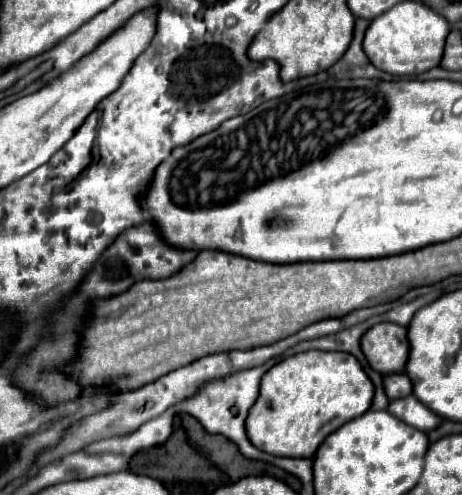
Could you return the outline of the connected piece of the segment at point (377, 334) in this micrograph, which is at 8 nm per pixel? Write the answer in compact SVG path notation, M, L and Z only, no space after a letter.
M393 322L371 326L361 338L361 350L373 370L393 374L405 368L409 356L407 330Z

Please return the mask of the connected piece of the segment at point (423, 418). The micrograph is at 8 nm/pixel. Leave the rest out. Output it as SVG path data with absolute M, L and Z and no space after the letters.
M415 396L391 400L387 406L387 412L393 414L395 418L403 420L405 424L419 428L423 432L429 432L443 422L437 414L431 414L431 410L427 410L427 406L423 406Z

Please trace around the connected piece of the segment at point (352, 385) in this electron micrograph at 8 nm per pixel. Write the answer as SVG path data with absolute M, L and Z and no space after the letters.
M309 350L289 356L265 372L259 398L245 420L247 438L273 456L313 458L319 444L345 422L365 414L371 406L371 380L355 356L347 352Z

